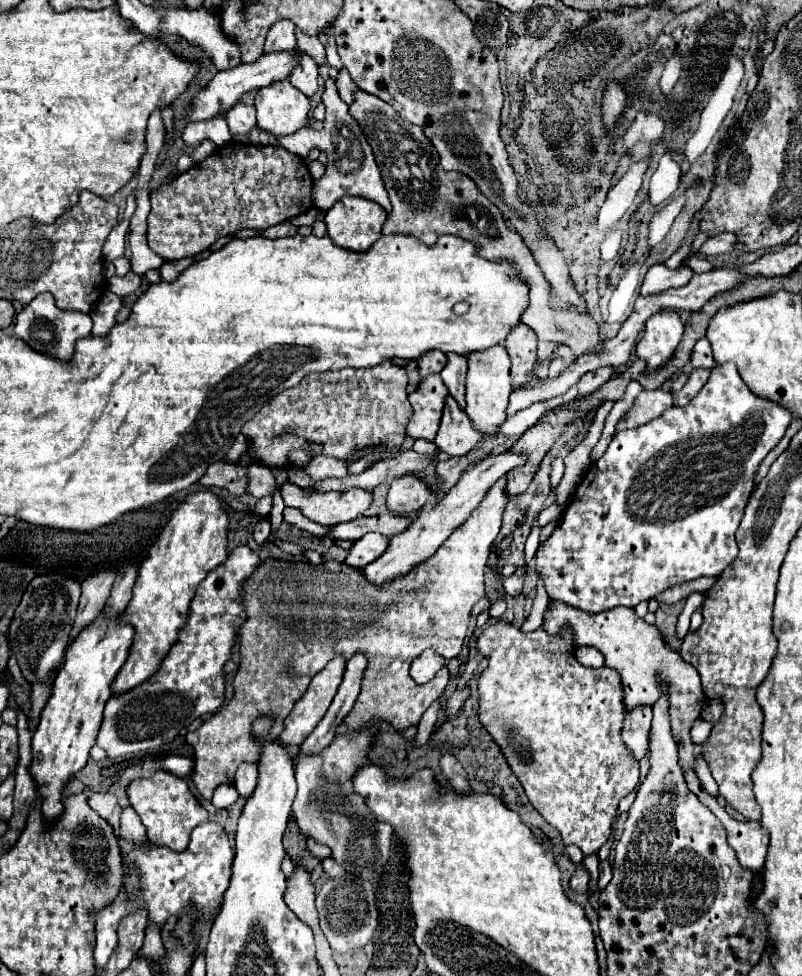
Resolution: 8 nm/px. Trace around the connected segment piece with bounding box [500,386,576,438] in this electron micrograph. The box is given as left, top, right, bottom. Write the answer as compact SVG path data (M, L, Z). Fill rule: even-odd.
M572 386L564 398L562 396L556 396L552 400L544 400L544 402L536 402L524 410L518 410L514 416L508 416L508 420L502 424L504 428L500 430L504 436L522 436L528 428L532 428L548 410L564 404L564 402L572 402L576 398L576 386Z

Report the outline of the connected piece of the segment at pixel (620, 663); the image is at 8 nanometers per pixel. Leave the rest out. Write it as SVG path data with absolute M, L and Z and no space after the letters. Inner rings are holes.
M550 600L544 612L542 628L554 636L558 636L560 630L570 628L572 642L576 646L592 646L600 650L604 656L604 664L608 668L614 668L622 676L626 710L632 710L634 706L654 706L654 702L662 696L656 678L664 678L670 684L670 718L672 718L672 734L680 750L680 766L688 768L694 766L696 756L702 754L702 746L692 744L690 726L694 724L694 720L700 718L706 696L702 692L698 672L664 642L656 626L646 624L640 616L636 616L632 608L612 608L608 612L588 614L584 610L566 606L564 602Z

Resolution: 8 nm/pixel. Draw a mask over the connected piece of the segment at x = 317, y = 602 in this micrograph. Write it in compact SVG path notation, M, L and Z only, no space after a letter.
M500 478L492 486L484 502L470 514L470 518L456 532L450 534L450 538L436 550L432 558L416 566L408 576L402 576L400 580L394 580L384 588L368 584L368 580L358 568L340 562L322 562L320 566L314 566L310 562L262 562L244 584L248 620L238 630L240 668L234 676L234 696L228 704L220 708L220 712L206 718L198 730L186 734L186 742L194 748L196 756L190 774L192 782L196 784L196 790L206 800L212 800L212 794L218 786L234 782L234 774L242 762L256 762L256 758L260 756L260 748L250 734L252 722L258 716L272 714L276 722L272 728L272 736L280 736L284 728L284 718L294 708L294 702L306 692L312 676L316 676L336 656L344 656L346 660L350 660L356 652L362 652L368 658L368 668L362 678L362 692L352 712L342 722L344 726L348 726L350 732L358 732L360 728L366 728L370 722L378 720L386 720L394 728L408 728L412 724L418 724L426 708L432 704L432 700L436 700L438 694L446 688L448 670L438 670L438 674L430 682L420 686L408 674L410 662L428 648L440 652L440 656L446 660L460 654L468 632L470 612L474 604L486 596L484 566L490 558L492 542L500 532L502 512L506 504L506 478Z

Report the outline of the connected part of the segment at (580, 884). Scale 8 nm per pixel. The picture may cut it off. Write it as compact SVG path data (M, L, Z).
M578 866L570 878L570 888L578 894L584 894L584 892L588 892L588 880L590 880L588 870L584 866Z

